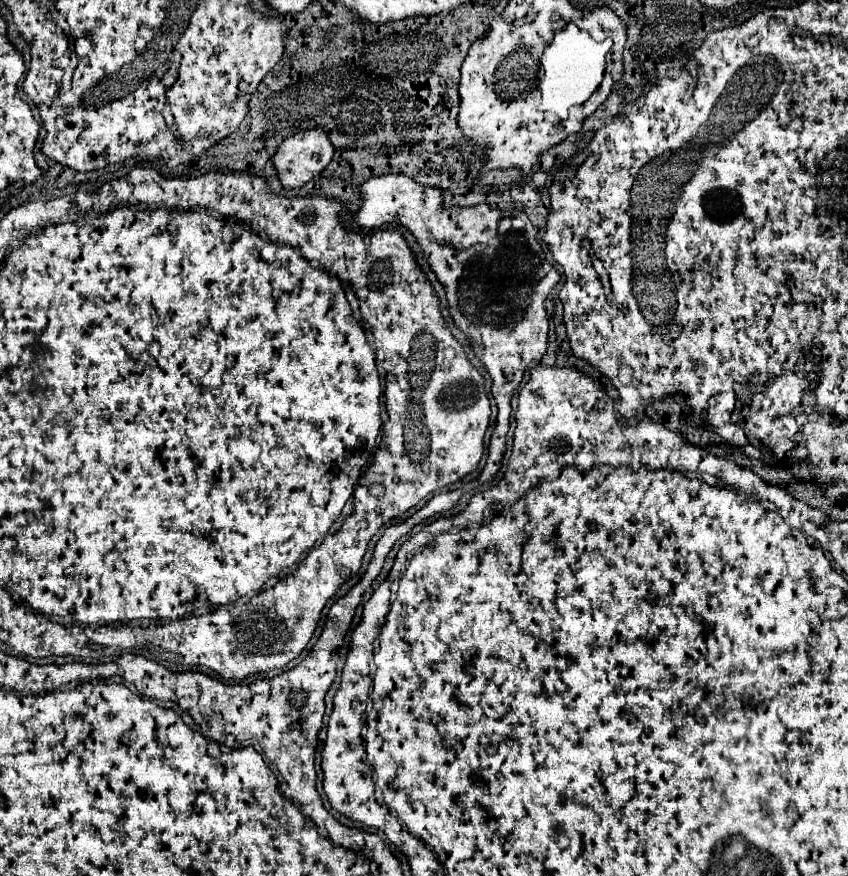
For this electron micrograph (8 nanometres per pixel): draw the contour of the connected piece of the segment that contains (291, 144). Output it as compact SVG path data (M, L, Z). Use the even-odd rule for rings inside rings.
M322 128L300 130L288 136L276 156L274 166L278 178L286 188L300 188L316 178L334 156L334 146Z

